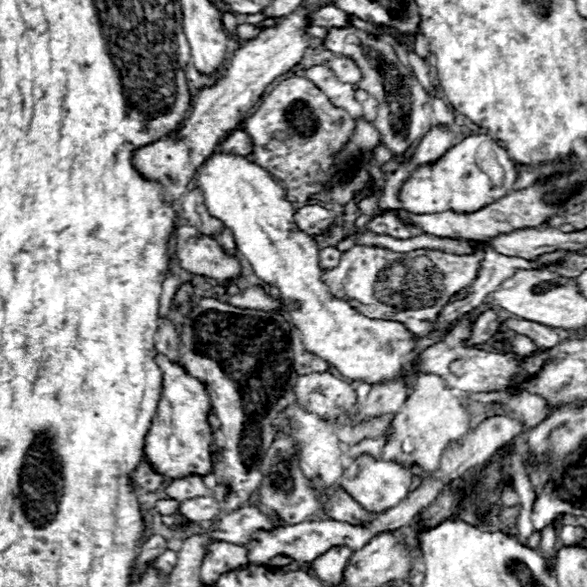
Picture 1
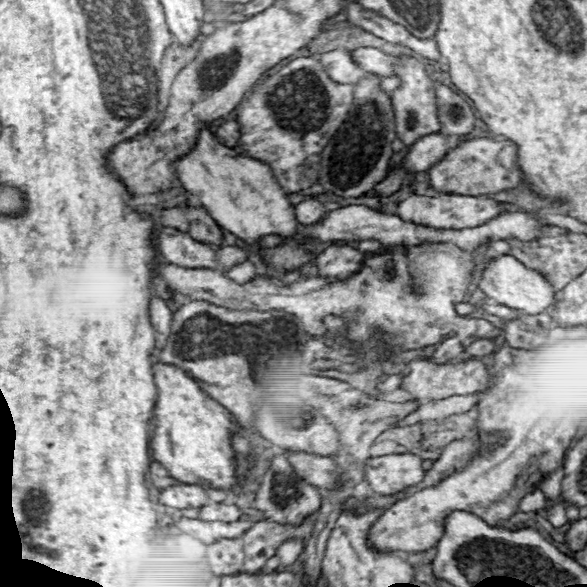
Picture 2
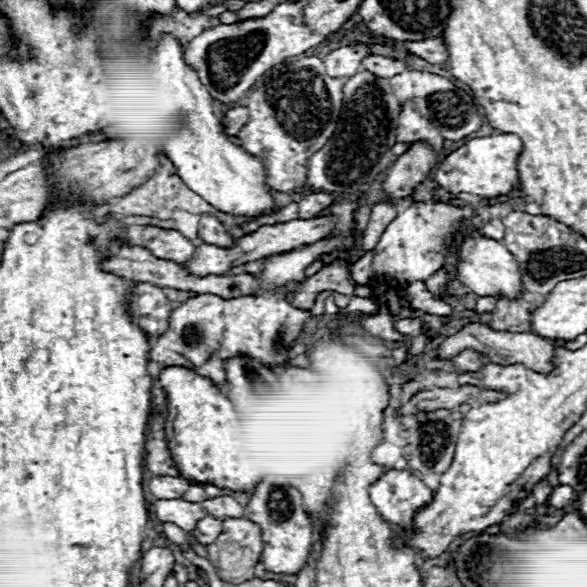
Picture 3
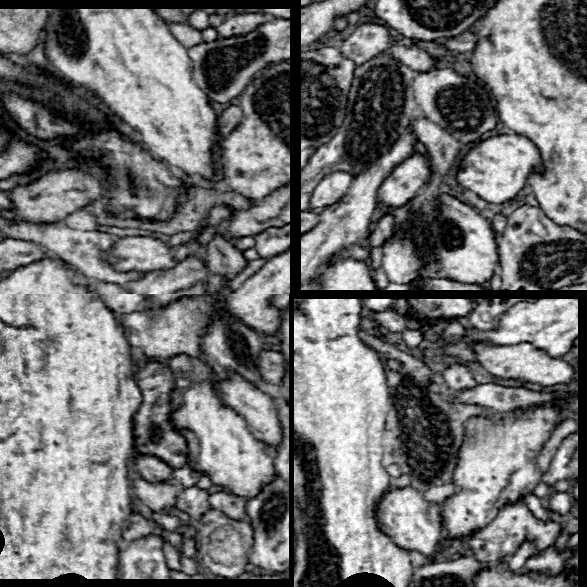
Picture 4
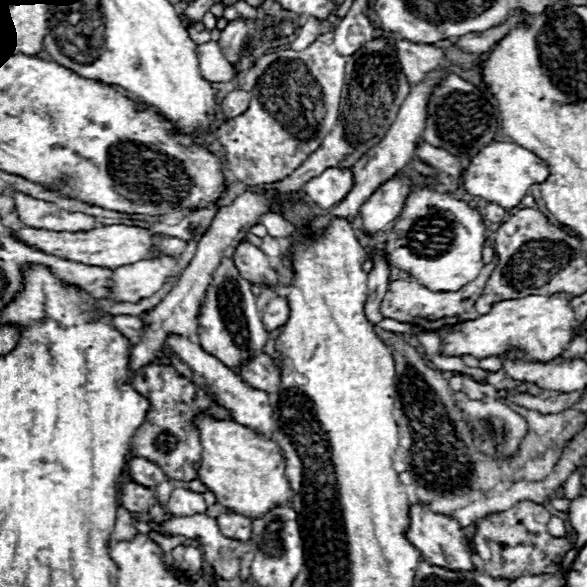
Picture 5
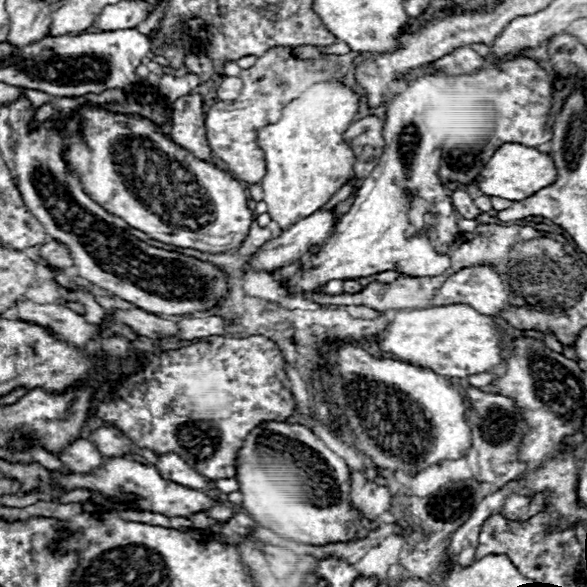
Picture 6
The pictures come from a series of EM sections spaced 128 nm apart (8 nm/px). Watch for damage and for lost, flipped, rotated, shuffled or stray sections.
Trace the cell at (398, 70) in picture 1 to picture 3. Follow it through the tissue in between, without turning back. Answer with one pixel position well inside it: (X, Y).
(412, 127)

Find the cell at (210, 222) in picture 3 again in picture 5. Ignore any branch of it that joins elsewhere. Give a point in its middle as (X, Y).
(253, 265)

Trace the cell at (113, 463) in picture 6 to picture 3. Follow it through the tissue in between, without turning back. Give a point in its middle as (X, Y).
(241, 545)

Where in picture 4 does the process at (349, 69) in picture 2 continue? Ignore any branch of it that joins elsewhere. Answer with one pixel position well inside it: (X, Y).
(368, 41)

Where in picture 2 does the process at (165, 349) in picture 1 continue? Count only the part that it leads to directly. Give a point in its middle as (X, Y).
(161, 315)

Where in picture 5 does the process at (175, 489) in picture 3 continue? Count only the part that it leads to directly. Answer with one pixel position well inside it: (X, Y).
(145, 472)

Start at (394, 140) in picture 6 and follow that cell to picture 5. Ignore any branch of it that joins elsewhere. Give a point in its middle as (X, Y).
(442, 241)

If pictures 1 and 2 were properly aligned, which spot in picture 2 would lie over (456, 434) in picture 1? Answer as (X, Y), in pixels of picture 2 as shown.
(467, 434)

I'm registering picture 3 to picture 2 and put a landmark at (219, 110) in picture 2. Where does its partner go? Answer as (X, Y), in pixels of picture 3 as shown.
(229, 104)

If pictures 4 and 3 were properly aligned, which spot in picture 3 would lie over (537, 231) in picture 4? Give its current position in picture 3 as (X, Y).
(530, 235)

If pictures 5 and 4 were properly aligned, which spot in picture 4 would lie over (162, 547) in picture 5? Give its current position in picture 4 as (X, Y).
(166, 531)

